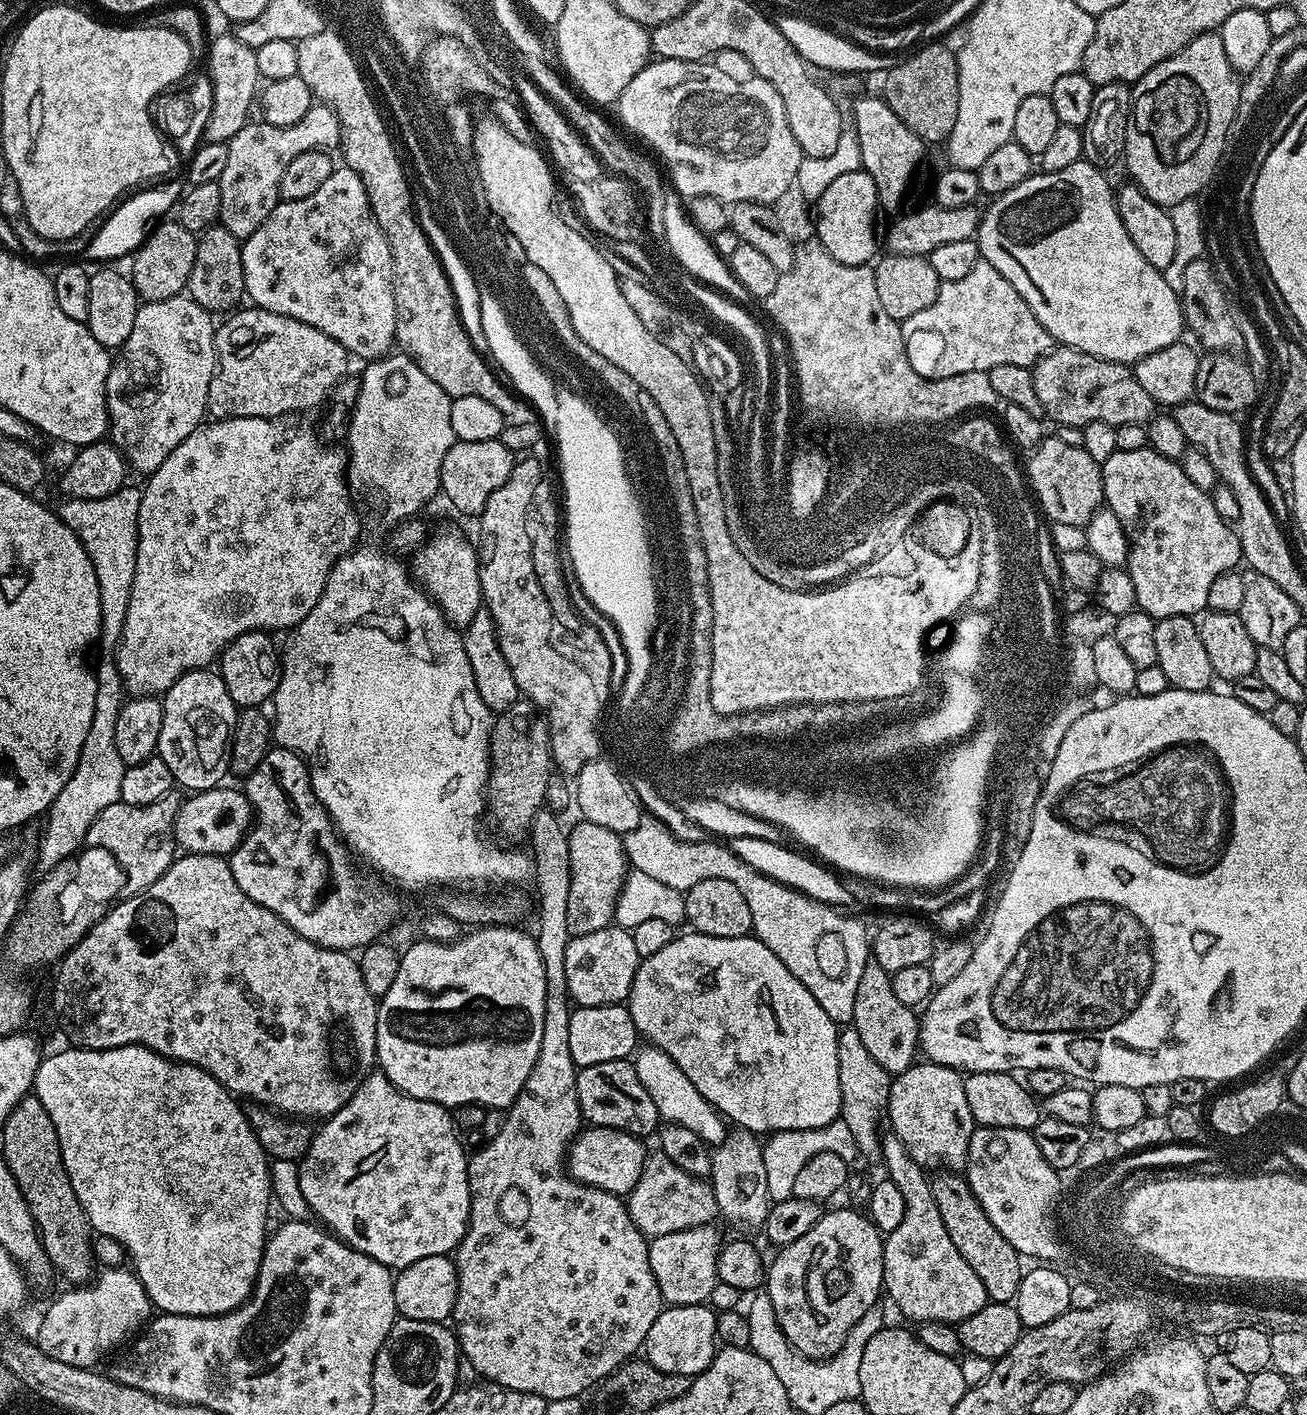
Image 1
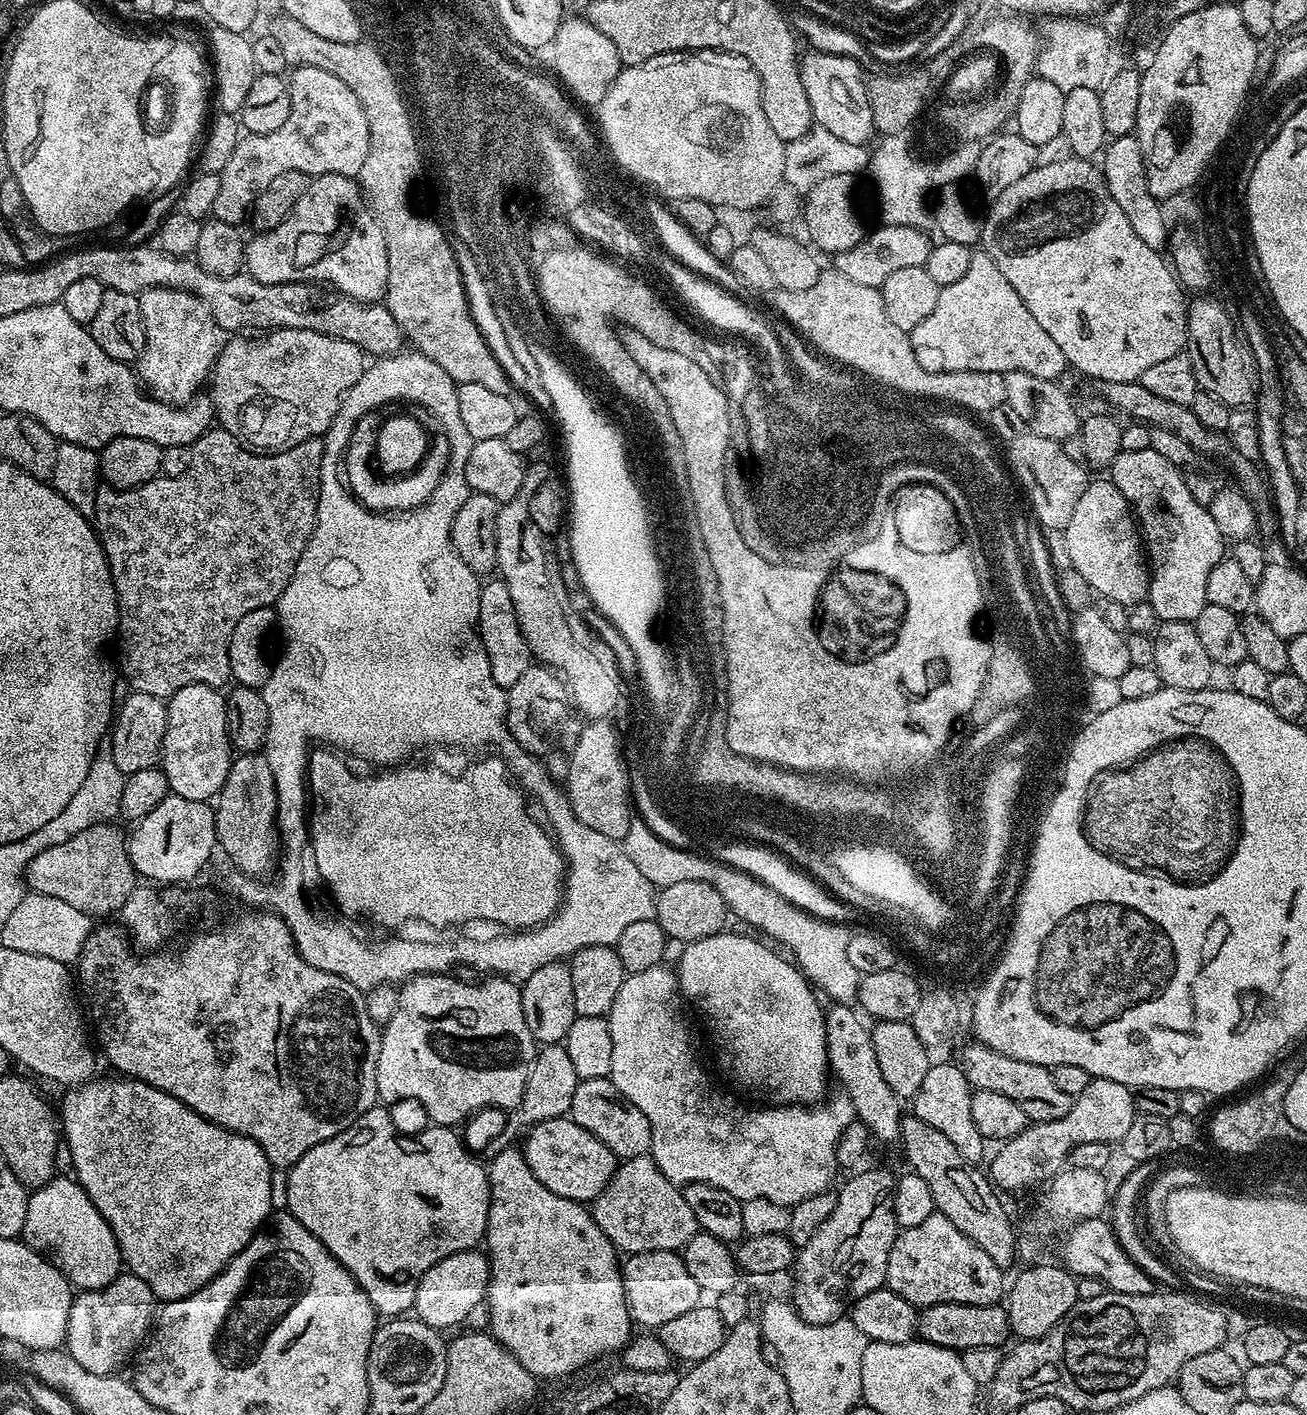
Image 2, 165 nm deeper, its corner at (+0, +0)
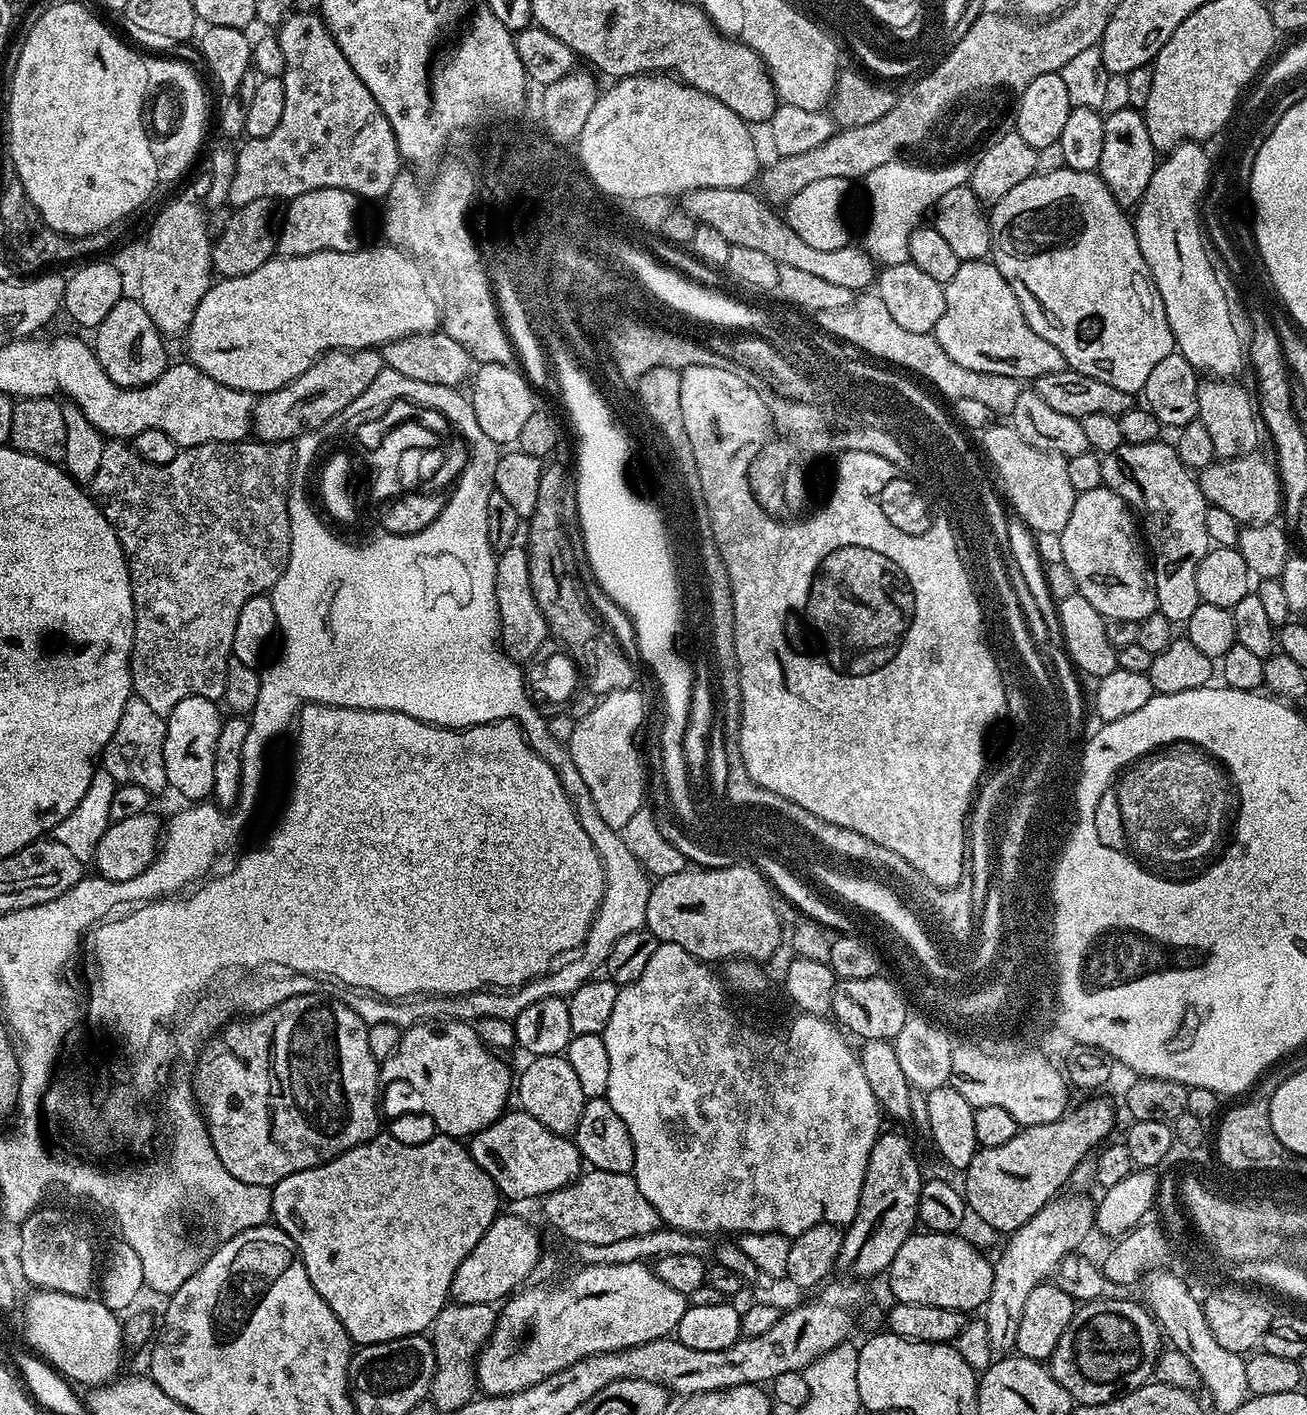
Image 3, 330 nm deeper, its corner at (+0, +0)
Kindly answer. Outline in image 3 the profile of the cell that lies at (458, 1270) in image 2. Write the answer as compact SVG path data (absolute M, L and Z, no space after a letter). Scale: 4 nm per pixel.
M497 1215L478 1246L474 1246L474 1250L462 1258L450 1293L455 1303L499 1305L525 1283L530 1270L539 1261L542 1253L539 1234L522 1217L504 1215Z

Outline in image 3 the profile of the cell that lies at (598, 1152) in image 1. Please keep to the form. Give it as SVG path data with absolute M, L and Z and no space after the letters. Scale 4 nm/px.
M523 1110L505 1111L490 1126L477 1132L470 1140L474 1162L494 1182L501 1197L512 1200L543 1198L549 1192L572 1184L582 1175L582 1157L575 1139L552 1133L537 1118Z

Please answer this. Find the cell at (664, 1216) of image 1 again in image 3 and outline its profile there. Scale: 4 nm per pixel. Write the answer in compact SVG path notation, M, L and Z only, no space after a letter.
M585 1171L574 1183L549 1192L543 1197L542 1204L545 1218L566 1239L572 1240L573 1245L617 1242L618 1239L631 1238L634 1235L650 1234L662 1224L654 1206L650 1206L650 1202L642 1198L636 1185L636 1177L627 1172L614 1174Z

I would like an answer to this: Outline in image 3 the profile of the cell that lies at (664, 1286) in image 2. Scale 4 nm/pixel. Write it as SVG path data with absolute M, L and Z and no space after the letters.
M647 1263L590 1264L577 1268L577 1272L561 1284L524 1286L503 1301L494 1330L476 1358L476 1382L481 1393L490 1396L514 1394L518 1390L538 1386L538 1382L550 1378L550 1374L558 1374L558 1370L566 1370L566 1366L574 1366L588 1356L621 1352L646 1342L671 1337L678 1322L682 1322L682 1314L686 1314L690 1306L689 1297L662 1282L662 1278L658 1278L658 1274Z

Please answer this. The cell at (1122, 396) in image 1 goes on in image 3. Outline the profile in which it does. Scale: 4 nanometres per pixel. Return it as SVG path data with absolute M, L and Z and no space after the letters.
M1261 454L1239 456L1233 460L1220 460L1199 469L1200 489L1209 505L1218 510L1226 510L1230 518L1241 525L1271 524L1282 512L1280 476L1273 461Z

